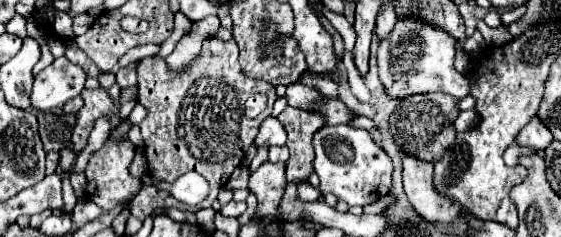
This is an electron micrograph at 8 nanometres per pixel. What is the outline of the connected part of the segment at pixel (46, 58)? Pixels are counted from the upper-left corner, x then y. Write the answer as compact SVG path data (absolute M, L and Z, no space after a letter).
M47 44L42 45L40 48L41 48L41 58L33 68L34 75L40 73L43 69L45 69L45 67L49 66L54 61L54 57L51 54Z

